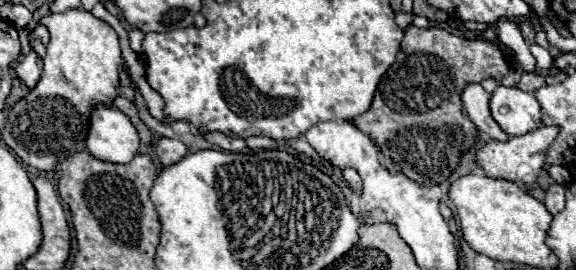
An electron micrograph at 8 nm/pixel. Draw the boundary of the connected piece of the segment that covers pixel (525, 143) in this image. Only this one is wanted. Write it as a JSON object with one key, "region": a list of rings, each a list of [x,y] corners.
{"region":[[[542,126],[538,130],[532,130],[524,136],[514,136],[508,140],[488,140],[476,150],[476,164],[482,168],[482,172],[488,178],[496,180],[510,180],[510,182],[522,182],[522,184],[534,184],[538,174],[542,172],[544,164],[544,152],[554,142],[558,134],[556,126]]]}

